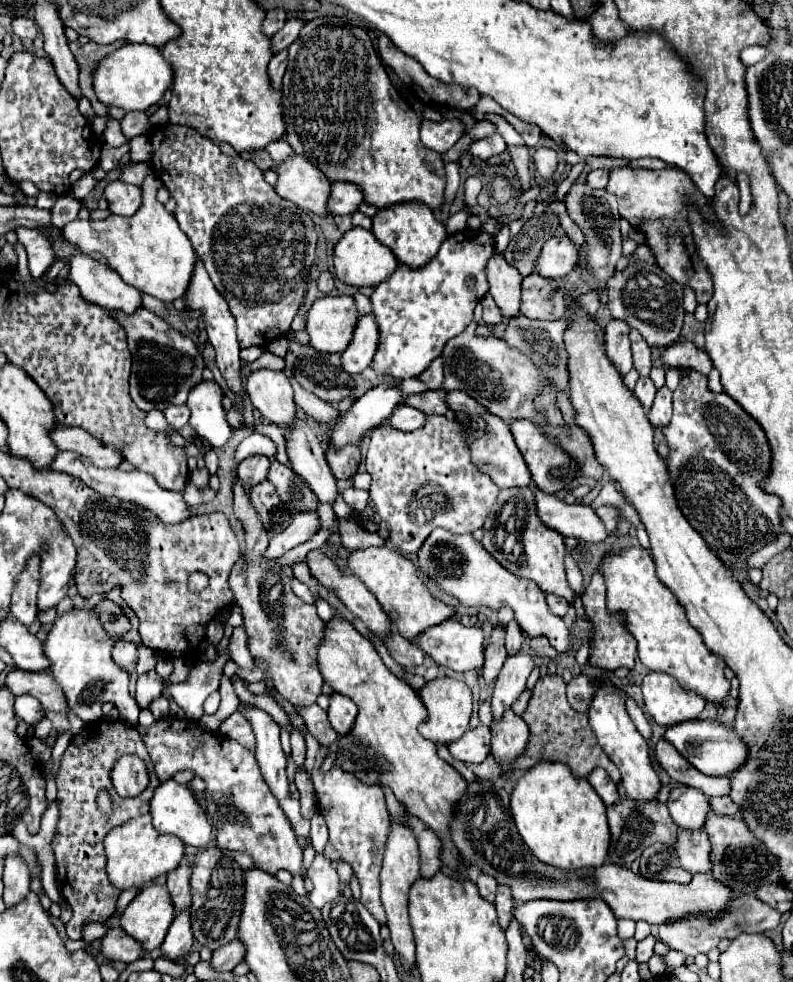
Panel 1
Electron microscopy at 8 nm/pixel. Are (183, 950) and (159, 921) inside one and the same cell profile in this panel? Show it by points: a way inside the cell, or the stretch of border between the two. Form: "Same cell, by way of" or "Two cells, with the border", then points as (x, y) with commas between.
Two cells, with the border (161, 947), (161, 944), (163, 943), (165, 936), (167, 935), (167, 930), (169, 929), (169, 926), (171, 925), (173, 918), (175, 918), (176, 913)

